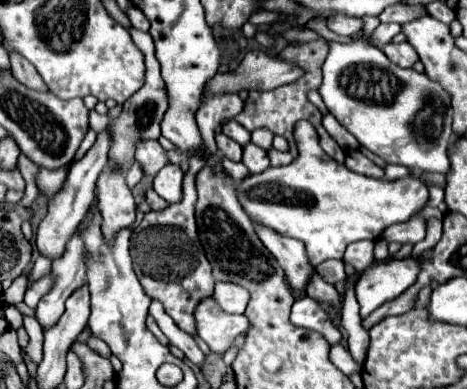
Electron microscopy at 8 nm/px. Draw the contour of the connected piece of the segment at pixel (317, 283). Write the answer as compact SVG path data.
M317 273L311 275L311 279L307 281L307 295L317 299L317 301L327 301L331 303L335 309L341 309L341 303L339 303L339 293L333 285L329 285L327 281L323 281Z

